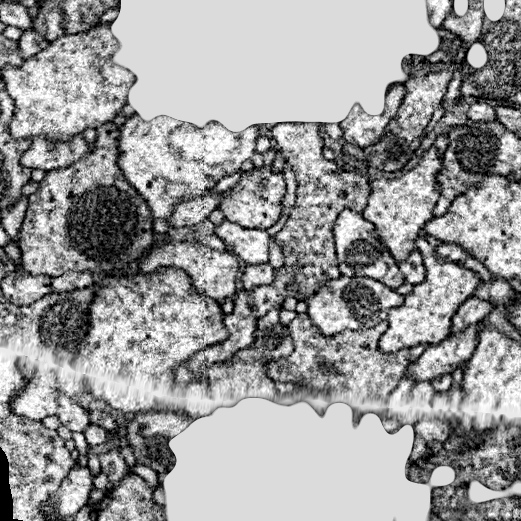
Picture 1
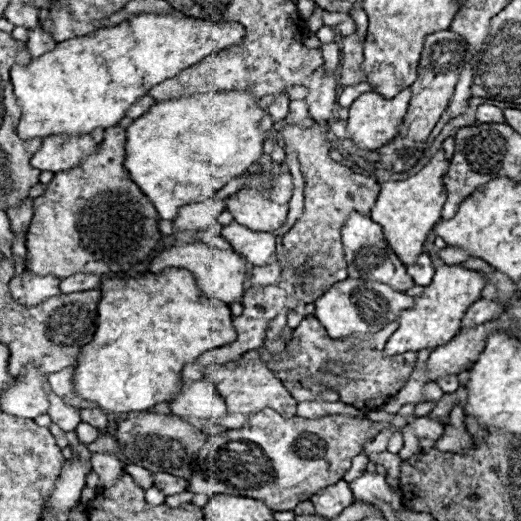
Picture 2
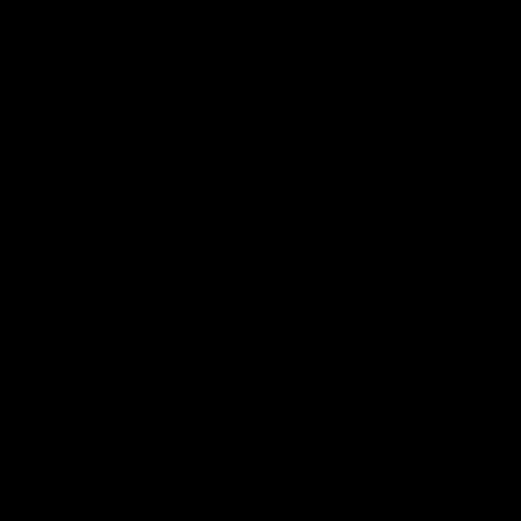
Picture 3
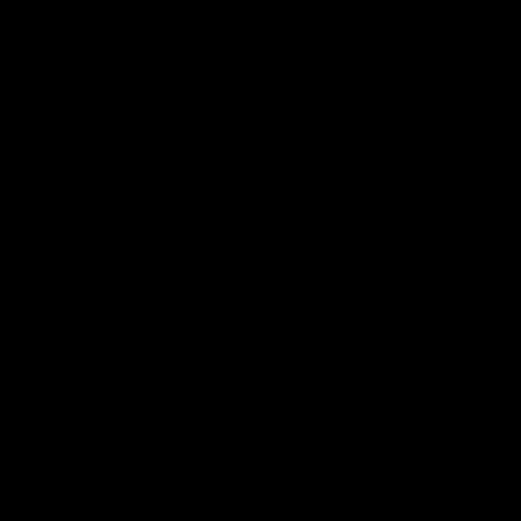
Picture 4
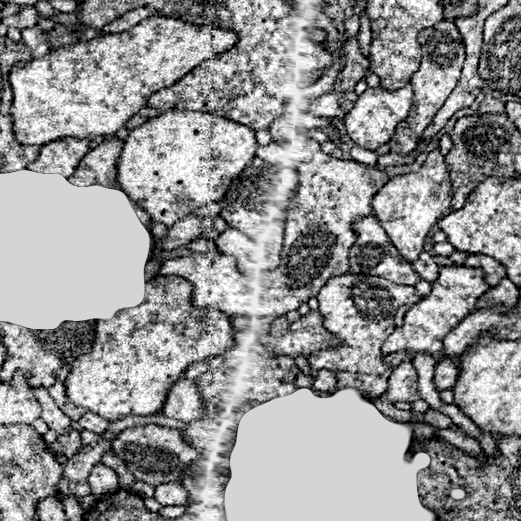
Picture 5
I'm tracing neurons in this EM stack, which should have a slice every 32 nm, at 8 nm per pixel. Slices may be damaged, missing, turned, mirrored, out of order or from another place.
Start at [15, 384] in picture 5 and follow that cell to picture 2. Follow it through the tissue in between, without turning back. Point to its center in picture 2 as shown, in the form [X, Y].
[26, 398]

